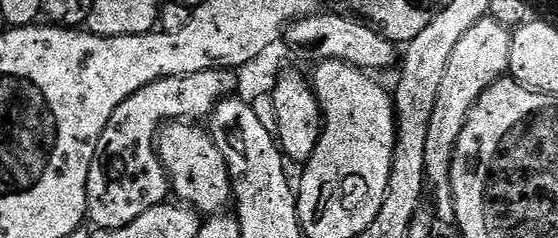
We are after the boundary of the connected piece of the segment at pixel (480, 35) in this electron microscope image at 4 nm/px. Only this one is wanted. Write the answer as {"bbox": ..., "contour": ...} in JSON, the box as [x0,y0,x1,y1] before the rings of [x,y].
{"bbox":[426,16,513,222],"contour":[[[491,16],[483,17],[462,40],[454,46],[450,64],[438,90],[438,100],[434,102],[434,112],[430,118],[430,128],[426,134],[426,183],[436,195],[437,222],[455,222],[454,199],[452,198],[452,164],[458,147],[458,139],[468,122],[474,103],[494,82],[508,73],[510,47],[513,30],[504,26]]]}

